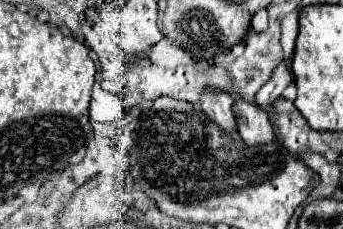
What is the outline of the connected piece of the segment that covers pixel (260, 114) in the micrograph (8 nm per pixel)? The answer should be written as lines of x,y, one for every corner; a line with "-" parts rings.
236,101
234,103
234,117
236,117
236,129
242,137
242,141
250,147
272,143
276,139
274,127
268,119
268,113
260,109
252,101

